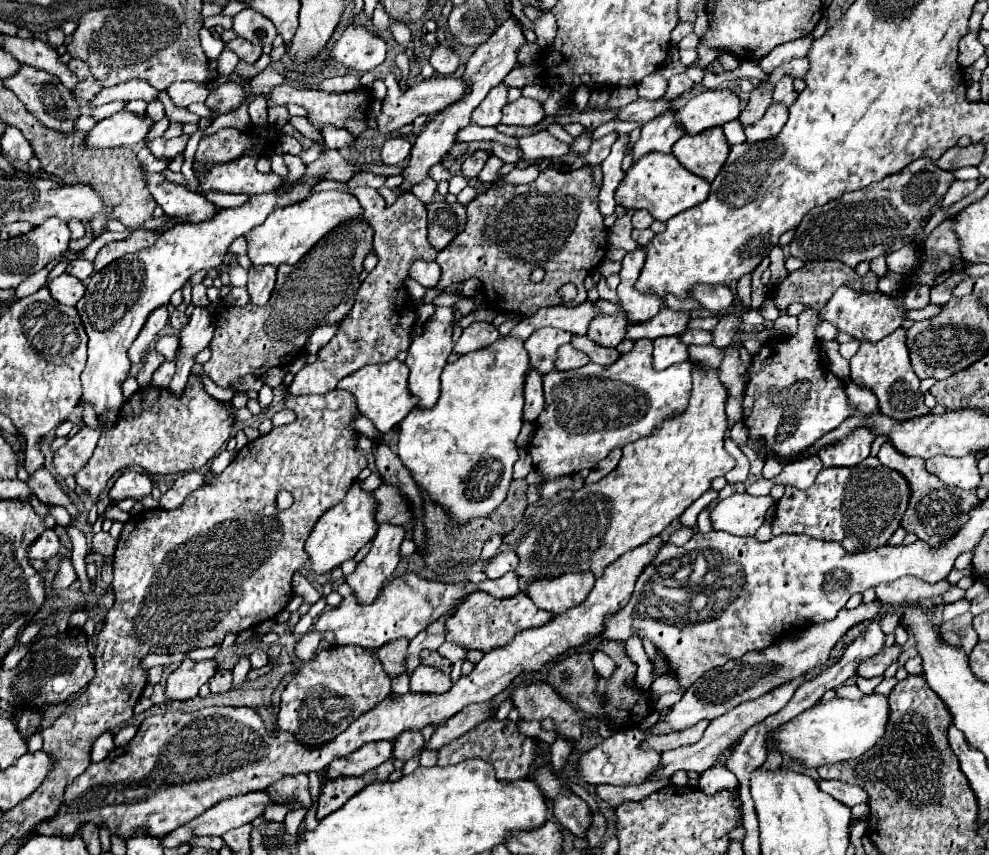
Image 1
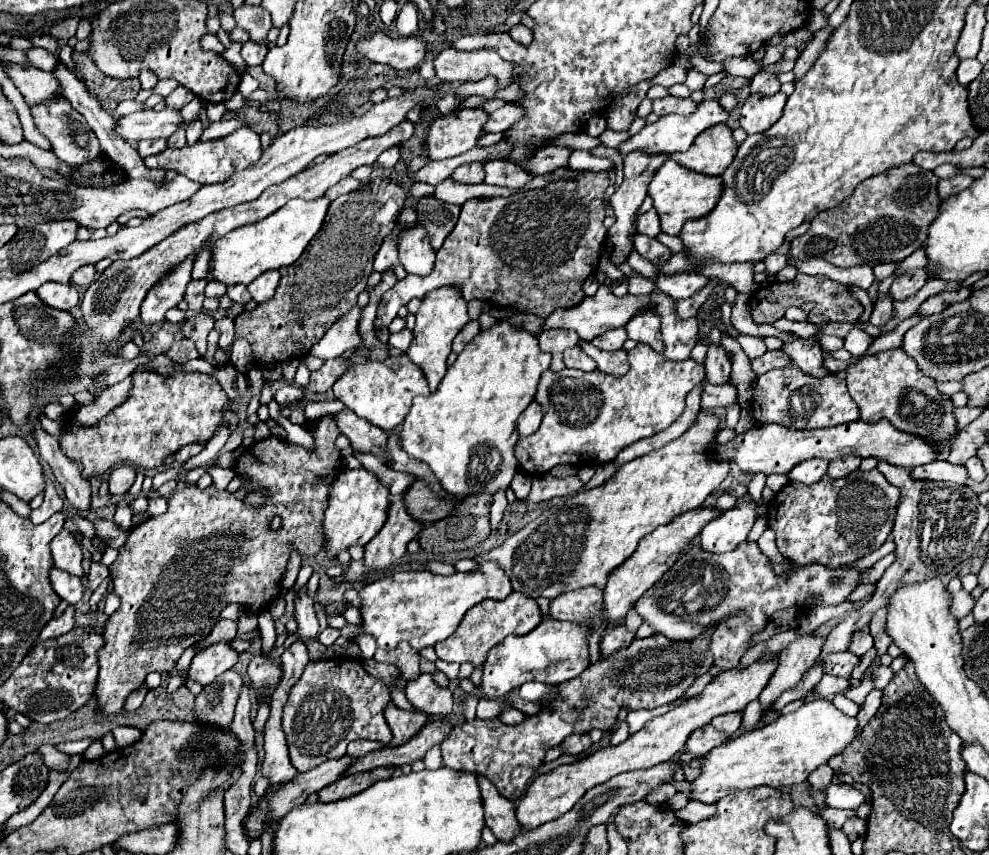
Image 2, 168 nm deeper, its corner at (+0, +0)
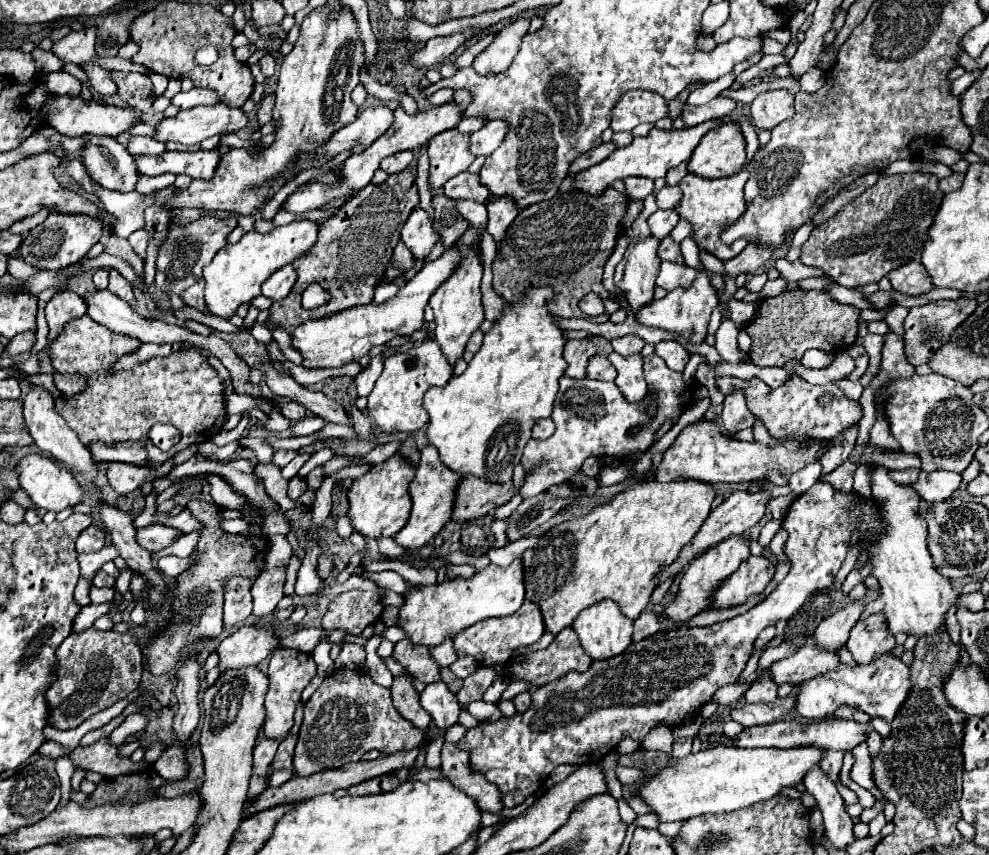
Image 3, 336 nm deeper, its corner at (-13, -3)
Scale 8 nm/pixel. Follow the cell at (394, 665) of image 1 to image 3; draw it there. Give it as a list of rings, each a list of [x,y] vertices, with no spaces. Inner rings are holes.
[[[402,639],[394,645],[392,659],[422,683],[434,683],[440,679],[440,667],[432,659],[430,651],[426,647],[412,647],[408,639]]]

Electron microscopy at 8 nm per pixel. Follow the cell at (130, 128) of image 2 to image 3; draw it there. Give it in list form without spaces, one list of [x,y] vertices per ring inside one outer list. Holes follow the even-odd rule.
[[[216,103],[214,107],[192,107],[180,111],[176,117],[162,119],[152,137],[162,143],[178,141],[192,147],[208,137],[238,131],[246,121],[248,117],[242,109],[232,109],[224,103]]]

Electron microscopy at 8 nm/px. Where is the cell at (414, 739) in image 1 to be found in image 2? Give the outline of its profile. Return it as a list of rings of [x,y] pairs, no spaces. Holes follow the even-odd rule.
[[[389,702],[387,708],[385,708],[385,720],[387,720],[387,724],[393,732],[393,742],[391,744],[403,744],[409,738],[413,738],[425,726],[427,714],[401,710],[393,702]]]

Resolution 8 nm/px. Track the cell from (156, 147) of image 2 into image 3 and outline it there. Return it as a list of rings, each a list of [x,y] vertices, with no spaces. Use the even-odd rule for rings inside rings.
[[[132,137],[132,141],[128,143],[128,153],[130,155],[148,155],[148,157],[154,157],[154,155],[162,155],[166,149],[164,149],[164,143],[152,139],[152,137]]]

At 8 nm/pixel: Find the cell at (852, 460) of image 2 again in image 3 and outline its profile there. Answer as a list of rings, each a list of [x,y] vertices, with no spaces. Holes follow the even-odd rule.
[[[844,461],[840,467],[836,467],[832,473],[824,475],[822,481],[828,481],[832,487],[836,487],[838,491],[852,491],[854,482],[854,471],[856,471],[856,463],[852,461]]]

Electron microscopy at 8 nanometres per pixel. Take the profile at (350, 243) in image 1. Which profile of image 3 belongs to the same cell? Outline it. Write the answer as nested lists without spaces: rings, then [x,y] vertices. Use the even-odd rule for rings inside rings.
[[[410,171],[390,175],[380,185],[368,183],[364,189],[354,193],[338,213],[322,223],[320,241],[316,241],[316,247],[312,247],[304,259],[296,259],[296,263],[292,263],[298,273],[298,281],[286,299],[272,303],[268,309],[270,317],[264,325],[270,331],[282,327],[292,335],[294,329],[308,319],[322,319],[356,305],[368,305],[380,279],[384,277],[384,269],[390,263],[392,251],[400,241],[400,231],[416,207],[418,189]],[[310,283],[318,283],[330,293],[330,301],[318,309],[304,309],[300,303],[302,291]]]

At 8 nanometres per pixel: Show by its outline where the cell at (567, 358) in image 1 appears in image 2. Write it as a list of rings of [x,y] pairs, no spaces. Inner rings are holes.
[[[573,346],[573,348],[565,350],[565,366],[567,368],[577,368],[577,370],[583,370],[583,372],[597,370],[597,364],[579,346]]]

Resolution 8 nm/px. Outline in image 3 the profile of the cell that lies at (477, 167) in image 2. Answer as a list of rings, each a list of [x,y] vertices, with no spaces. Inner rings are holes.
[[[464,171],[446,181],[444,195],[450,199],[470,199],[470,201],[486,203],[490,193],[488,193],[488,187],[480,183],[480,177],[476,173]]]

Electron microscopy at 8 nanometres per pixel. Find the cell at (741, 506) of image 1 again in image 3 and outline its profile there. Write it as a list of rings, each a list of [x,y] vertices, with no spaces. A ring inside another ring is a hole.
[[[734,535],[730,539],[724,539],[720,545],[710,547],[700,557],[696,557],[684,569],[680,589],[678,589],[678,597],[664,607],[664,613],[674,621],[688,621],[694,615],[698,615],[702,609],[706,609],[712,601],[714,587],[718,587],[728,575],[732,575],[732,571],[736,571],[736,567],[742,563],[742,559],[750,557],[750,541],[752,539],[748,535]]]

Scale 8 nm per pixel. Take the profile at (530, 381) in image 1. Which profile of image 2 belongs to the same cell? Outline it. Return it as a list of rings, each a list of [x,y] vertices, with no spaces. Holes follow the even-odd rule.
[[[531,402],[531,406],[527,408],[527,412],[523,412],[523,414],[519,416],[519,420],[517,420],[517,430],[519,430],[519,434],[521,434],[521,436],[533,434],[533,432],[539,428],[539,424],[541,424],[541,416],[543,416],[541,406],[539,406],[537,402]]]

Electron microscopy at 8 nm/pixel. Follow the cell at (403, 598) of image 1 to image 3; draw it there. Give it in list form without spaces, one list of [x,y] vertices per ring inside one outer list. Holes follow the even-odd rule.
[[[514,559],[508,567],[488,565],[470,579],[454,577],[428,587],[410,587],[406,593],[402,593],[402,597],[404,603],[398,607],[396,627],[406,631],[406,637],[412,641],[412,645],[436,647],[444,643],[444,639],[454,639],[460,631],[482,619],[504,617],[518,611],[524,601],[522,563],[520,559]]]

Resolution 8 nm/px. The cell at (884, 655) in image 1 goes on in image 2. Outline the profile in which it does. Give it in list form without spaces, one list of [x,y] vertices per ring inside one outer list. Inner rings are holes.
[[[833,652],[833,654],[825,656],[823,664],[825,664],[825,672],[827,674],[849,678],[853,668],[859,664],[859,658],[853,656],[851,652]]]

